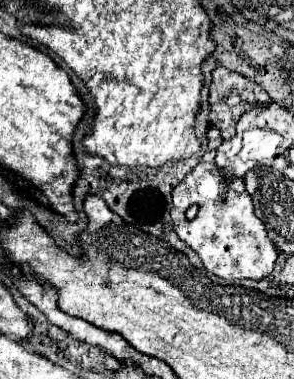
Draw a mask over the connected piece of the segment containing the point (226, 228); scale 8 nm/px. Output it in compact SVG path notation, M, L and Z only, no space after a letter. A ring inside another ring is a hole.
M215 127L207 131L207 151L197 167L173 189L171 219L175 233L201 257L203 267L219 279L263 279L267 277L277 261L277 247L267 237L263 221L253 211L253 199L249 197L243 179L233 179L231 185L221 179L215 165L215 149L221 145L221 135ZM199 205L201 211L193 221L185 217L185 209Z

